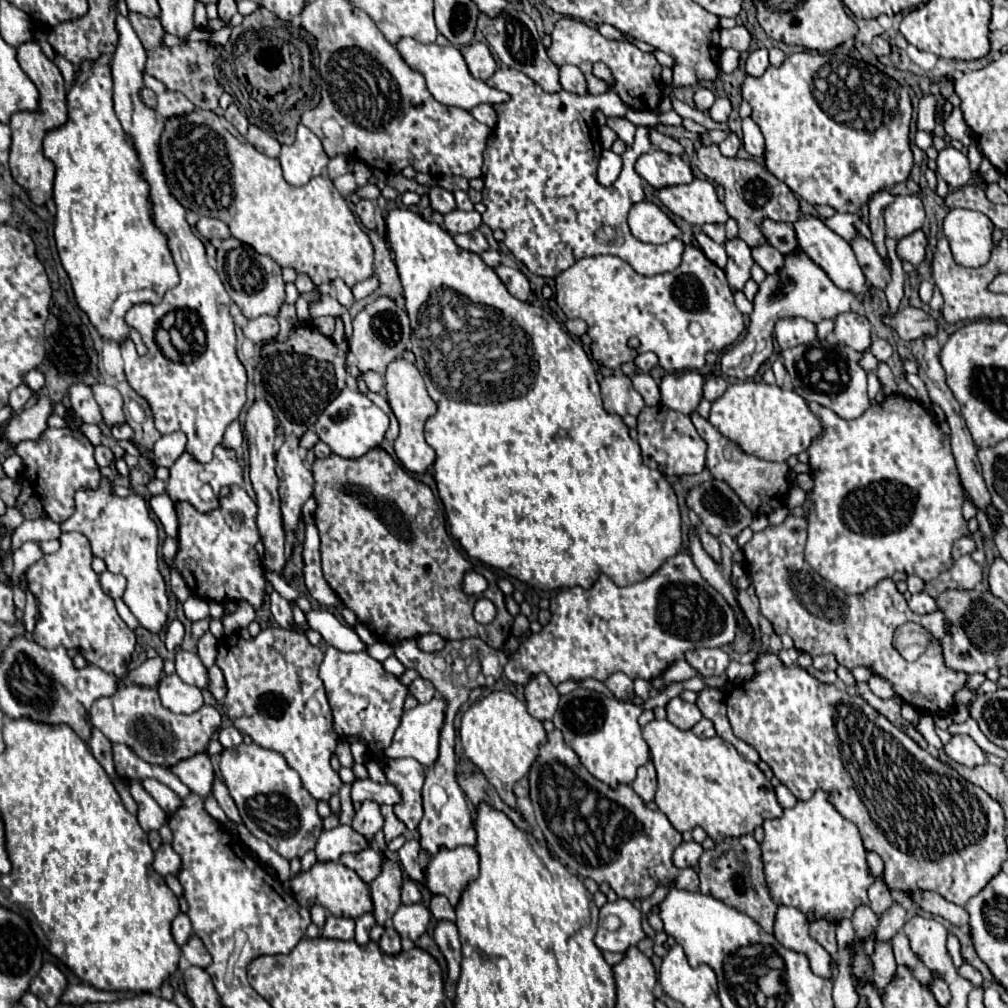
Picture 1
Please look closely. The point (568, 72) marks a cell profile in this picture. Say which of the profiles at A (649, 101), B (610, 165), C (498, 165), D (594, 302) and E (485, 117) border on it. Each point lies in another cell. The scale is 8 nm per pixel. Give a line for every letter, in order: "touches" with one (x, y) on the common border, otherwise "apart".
A: touches (581, 73)
B: apart
C: touches (573, 92)
D: apart
E: apart

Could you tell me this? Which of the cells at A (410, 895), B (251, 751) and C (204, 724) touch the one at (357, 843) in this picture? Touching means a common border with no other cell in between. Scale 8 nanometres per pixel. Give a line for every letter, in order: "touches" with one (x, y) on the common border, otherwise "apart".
A: apart
B: touches (317, 839)
C: apart

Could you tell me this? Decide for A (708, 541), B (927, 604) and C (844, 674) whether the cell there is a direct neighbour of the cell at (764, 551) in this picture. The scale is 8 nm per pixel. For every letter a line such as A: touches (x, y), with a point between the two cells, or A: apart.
A: apart
B: touches (918, 613)
C: touches (845, 667)

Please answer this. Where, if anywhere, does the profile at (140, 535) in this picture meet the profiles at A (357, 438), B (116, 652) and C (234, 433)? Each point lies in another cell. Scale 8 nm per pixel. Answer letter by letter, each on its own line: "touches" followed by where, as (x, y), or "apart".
A: apart
B: touches (85, 537)
C: apart

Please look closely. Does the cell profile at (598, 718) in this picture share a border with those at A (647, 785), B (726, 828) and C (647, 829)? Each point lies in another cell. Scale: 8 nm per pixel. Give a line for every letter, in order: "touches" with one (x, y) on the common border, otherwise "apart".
A: touches (639, 767)
B: touches (646, 742)
C: touches (585, 766)

